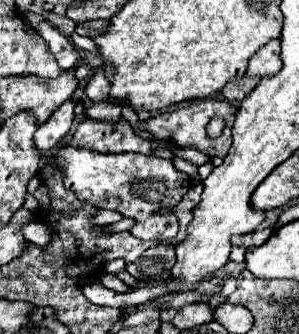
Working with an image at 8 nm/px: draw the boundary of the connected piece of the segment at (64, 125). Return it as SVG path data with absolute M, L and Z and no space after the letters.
M66 100L50 118L46 124L42 124L34 134L34 146L40 156L44 156L48 150L52 150L72 128L74 122L74 100Z

